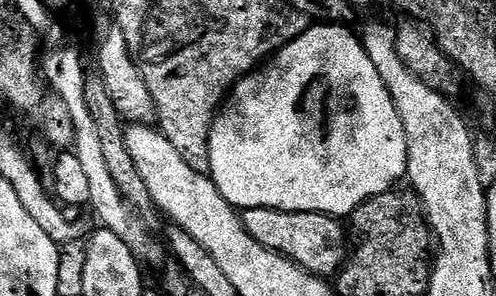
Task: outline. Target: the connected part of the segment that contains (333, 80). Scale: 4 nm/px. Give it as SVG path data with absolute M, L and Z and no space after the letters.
M317 22L306 27L287 46L283 46L264 66L237 81L232 92L225 97L223 107L213 120L213 129L209 135L211 146L211 166L208 175L216 188L223 194L228 204L238 210L247 208L274 208L284 212L322 212L338 218L348 217L361 203L390 191L397 179L406 175L407 166L407 134L403 130L403 122L399 118L399 110L387 90L383 86L383 78L379 78L379 70L375 70L375 62L361 45L358 33L344 28L341 22Z

